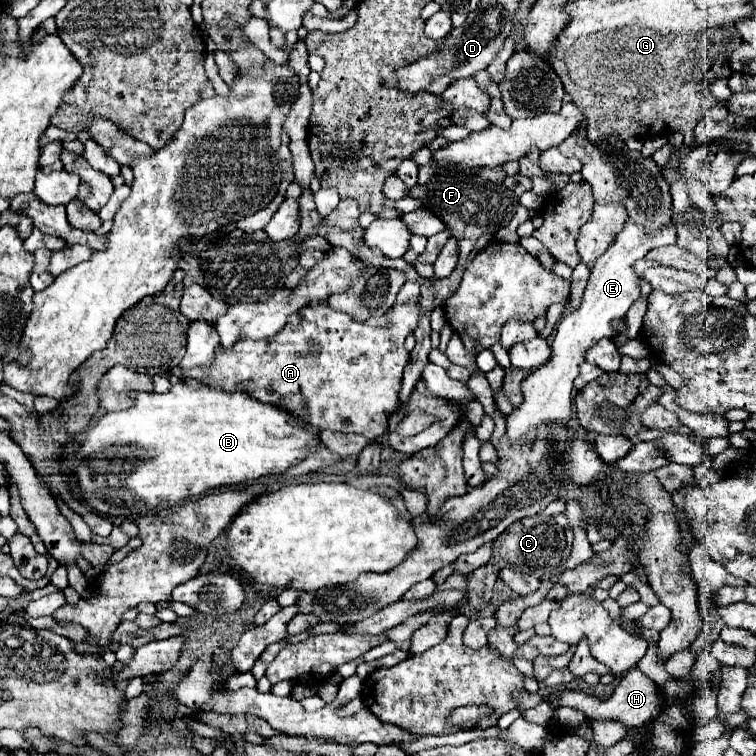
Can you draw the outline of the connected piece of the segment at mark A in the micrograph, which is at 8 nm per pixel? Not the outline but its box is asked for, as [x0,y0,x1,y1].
[171,297,421,439]

